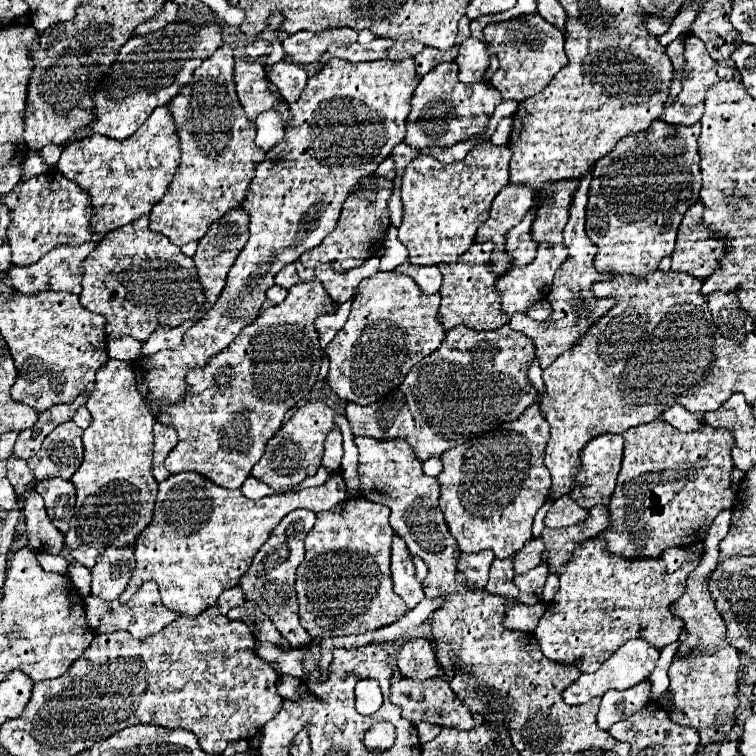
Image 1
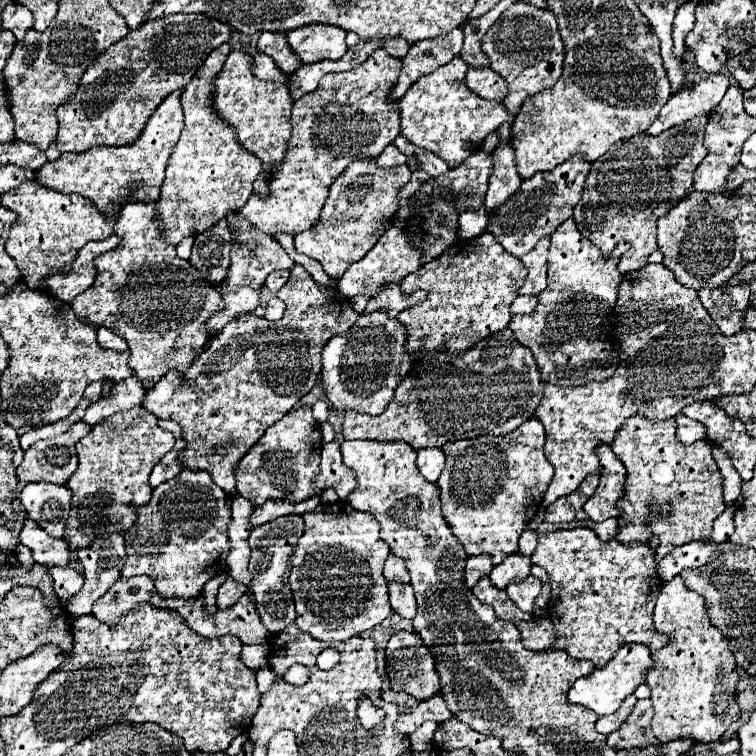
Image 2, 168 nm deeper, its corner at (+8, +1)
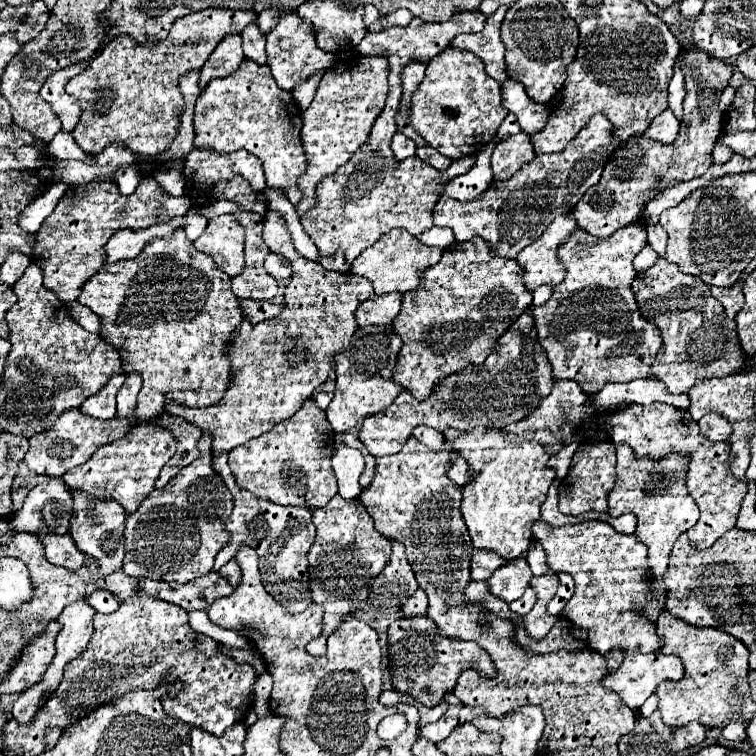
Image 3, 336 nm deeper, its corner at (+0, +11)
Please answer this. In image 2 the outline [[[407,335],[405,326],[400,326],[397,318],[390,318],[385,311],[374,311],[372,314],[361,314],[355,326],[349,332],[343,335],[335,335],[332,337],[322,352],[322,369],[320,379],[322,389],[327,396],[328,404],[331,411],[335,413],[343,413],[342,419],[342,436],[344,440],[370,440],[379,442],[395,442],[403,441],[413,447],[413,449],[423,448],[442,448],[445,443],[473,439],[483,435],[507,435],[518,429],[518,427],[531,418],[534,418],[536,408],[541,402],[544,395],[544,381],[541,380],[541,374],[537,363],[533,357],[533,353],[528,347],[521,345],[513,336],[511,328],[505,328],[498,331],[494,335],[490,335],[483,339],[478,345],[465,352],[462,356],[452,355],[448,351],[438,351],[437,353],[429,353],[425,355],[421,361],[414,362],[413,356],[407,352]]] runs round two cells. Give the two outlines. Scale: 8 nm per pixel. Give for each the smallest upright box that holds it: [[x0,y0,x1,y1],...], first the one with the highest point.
[[320,310,414,416],[342,328,544,449]]

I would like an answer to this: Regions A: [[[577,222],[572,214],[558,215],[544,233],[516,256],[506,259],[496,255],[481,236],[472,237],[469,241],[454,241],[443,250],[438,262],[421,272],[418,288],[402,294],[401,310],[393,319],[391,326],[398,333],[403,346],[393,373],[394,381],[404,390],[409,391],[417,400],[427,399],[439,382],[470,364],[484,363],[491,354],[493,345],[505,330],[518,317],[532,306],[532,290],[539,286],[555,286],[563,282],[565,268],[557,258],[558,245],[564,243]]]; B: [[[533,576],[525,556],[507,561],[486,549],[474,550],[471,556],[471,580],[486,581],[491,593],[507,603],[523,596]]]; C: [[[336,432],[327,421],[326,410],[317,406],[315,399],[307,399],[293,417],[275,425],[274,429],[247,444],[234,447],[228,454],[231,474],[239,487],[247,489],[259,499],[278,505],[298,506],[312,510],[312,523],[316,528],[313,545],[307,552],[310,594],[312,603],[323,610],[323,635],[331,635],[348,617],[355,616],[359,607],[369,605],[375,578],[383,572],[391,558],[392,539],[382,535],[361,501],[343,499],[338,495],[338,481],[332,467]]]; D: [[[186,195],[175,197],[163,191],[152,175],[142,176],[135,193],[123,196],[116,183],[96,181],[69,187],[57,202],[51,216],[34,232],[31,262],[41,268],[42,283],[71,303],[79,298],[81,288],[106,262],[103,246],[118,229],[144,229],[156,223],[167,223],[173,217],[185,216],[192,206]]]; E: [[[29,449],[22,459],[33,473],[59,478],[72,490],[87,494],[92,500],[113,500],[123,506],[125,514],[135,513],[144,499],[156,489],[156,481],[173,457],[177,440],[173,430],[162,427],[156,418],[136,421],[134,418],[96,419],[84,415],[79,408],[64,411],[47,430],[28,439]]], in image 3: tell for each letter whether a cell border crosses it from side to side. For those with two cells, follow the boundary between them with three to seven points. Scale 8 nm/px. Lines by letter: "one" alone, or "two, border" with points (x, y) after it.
A: two, border (515, 260), (523, 267), (524, 284), (531, 292)
B: two, border (507, 562), (497, 568), (486, 579), (486, 582)
C: two, border (337, 494), (323, 506), (311, 509)
D: one
E: two, border (136, 421), (122, 436), (102, 444), (87, 460), (70, 468), (61, 476)

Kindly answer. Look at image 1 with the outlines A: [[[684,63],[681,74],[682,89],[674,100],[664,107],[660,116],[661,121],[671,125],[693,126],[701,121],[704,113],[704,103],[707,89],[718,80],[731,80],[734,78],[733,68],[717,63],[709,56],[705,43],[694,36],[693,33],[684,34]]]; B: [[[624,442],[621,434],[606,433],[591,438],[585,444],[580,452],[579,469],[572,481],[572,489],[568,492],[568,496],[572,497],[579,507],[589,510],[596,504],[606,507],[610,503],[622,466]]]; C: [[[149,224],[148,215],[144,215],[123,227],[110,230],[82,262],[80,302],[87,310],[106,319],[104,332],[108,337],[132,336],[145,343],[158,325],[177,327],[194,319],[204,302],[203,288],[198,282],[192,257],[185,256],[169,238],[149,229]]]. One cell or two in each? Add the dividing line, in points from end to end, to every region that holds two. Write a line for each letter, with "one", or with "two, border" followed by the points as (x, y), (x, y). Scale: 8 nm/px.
A: one
B: one
C: one

